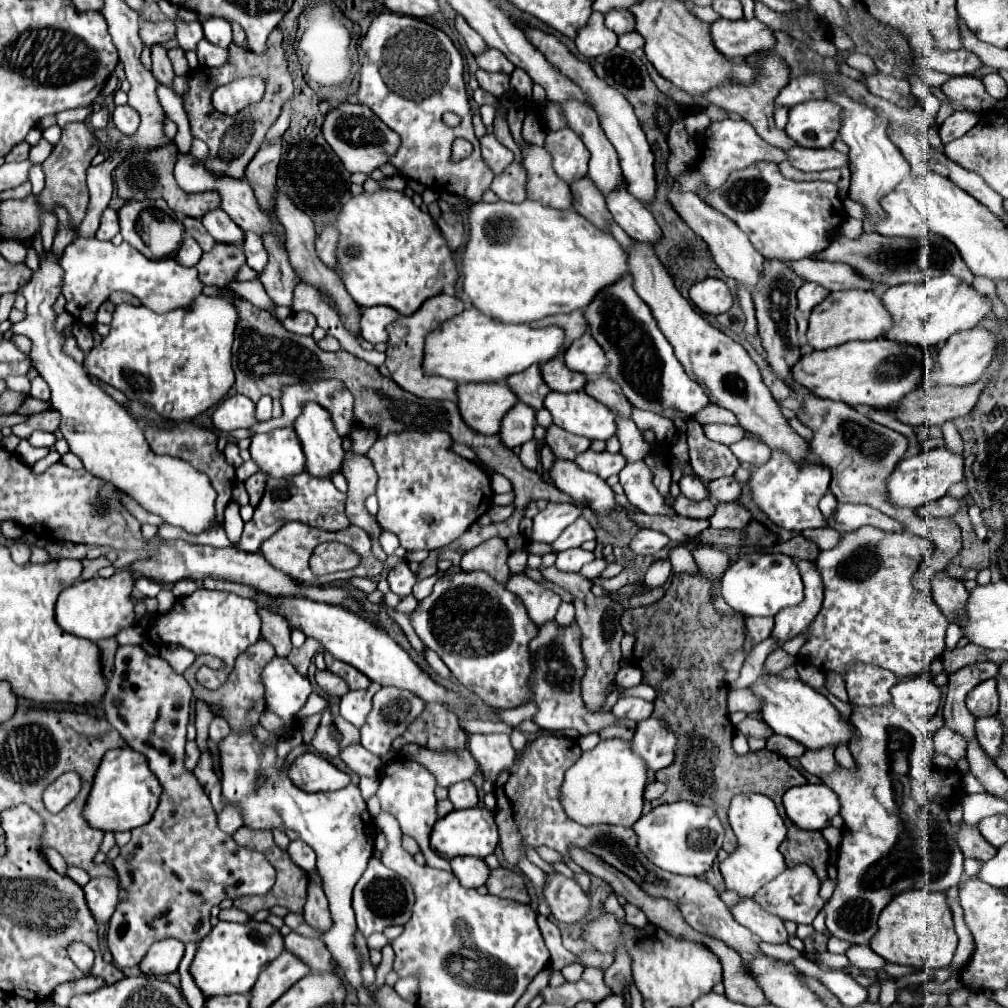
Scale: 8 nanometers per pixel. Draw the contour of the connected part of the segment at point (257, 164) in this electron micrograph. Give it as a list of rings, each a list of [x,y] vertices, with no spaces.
[[[282,138],[264,142],[256,152],[252,162],[246,168],[246,178],[254,186],[254,194],[264,206],[264,210],[272,210],[272,190],[276,190],[276,170],[282,152]]]

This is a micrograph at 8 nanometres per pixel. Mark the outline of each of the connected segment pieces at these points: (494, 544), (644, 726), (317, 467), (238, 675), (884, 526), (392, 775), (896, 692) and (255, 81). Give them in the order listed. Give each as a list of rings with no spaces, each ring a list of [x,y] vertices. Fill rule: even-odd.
[[[490,538],[482,542],[480,546],[468,550],[462,554],[460,568],[464,572],[474,572],[474,570],[484,570],[488,572],[496,582],[506,582],[510,568],[508,568],[508,546],[502,538]]]
[[[646,718],[636,724],[632,750],[636,750],[636,754],[644,758],[650,770],[660,770],[670,766],[676,758],[676,746],[678,738],[666,722],[658,718]]]
[[[306,402],[294,422],[294,430],[306,454],[306,470],[310,474],[328,478],[332,472],[340,472],[344,450],[328,410],[316,402]]]
[[[260,638],[256,644],[252,644],[246,652],[242,652],[238,658],[236,658],[236,664],[234,664],[234,670],[230,672],[228,680],[218,688],[218,690],[206,690],[204,686],[198,684],[196,680],[196,672],[200,668],[198,660],[194,666],[190,666],[186,672],[184,672],[184,678],[188,680],[188,684],[192,686],[194,690],[194,696],[200,698],[200,700],[206,700],[210,702],[212,706],[220,706],[220,716],[228,718],[228,724],[232,730],[248,730],[250,724],[256,724],[260,714],[264,712],[266,704],[264,704],[264,686],[260,682],[260,670],[266,666],[266,662],[270,662],[274,656],[274,646]]]
[[[838,504],[836,506],[836,512],[826,518],[826,524],[834,530],[838,530],[840,534],[842,532],[852,532],[864,524],[870,524],[870,526],[876,526],[880,530],[886,530],[886,532],[902,532],[904,526],[900,526],[900,522],[888,518],[886,514],[878,512],[876,508],[870,508],[870,506],[860,506],[860,504]]]
[[[396,758],[396,762],[392,762],[392,764],[382,768],[382,778],[380,778],[380,786],[378,786],[376,796],[380,800],[382,810],[392,814],[400,822],[402,832],[406,836],[412,836],[418,842],[421,853],[426,856],[426,864],[432,868],[450,871],[449,861],[440,857],[428,844],[432,826],[436,822],[434,788],[436,788],[436,782],[434,782],[432,774],[422,764],[412,762],[412,760]]]
[[[916,676],[898,682],[890,690],[892,704],[910,720],[932,718],[940,706],[940,688],[928,676]]]
[[[246,76],[220,86],[212,94],[212,104],[216,106],[216,110],[236,114],[252,104],[258,104],[262,96],[264,96],[264,80],[260,76]]]

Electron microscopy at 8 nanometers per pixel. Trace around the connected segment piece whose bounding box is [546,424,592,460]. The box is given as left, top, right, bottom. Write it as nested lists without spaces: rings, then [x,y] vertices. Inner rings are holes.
[[[550,426],[548,434],[546,434],[546,442],[552,448],[556,458],[566,458],[566,460],[574,460],[578,454],[586,452],[592,444],[590,438],[582,438],[582,436],[574,436],[564,432],[558,426]]]

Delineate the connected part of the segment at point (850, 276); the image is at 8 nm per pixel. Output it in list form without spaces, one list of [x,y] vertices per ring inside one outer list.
[[[804,258],[804,260],[796,260],[796,262],[786,262],[786,266],[796,276],[800,276],[804,282],[816,282],[830,292],[850,290],[850,288],[872,288],[872,290],[878,288],[878,286],[868,286],[868,282],[864,282],[864,278],[860,278],[846,264]]]

